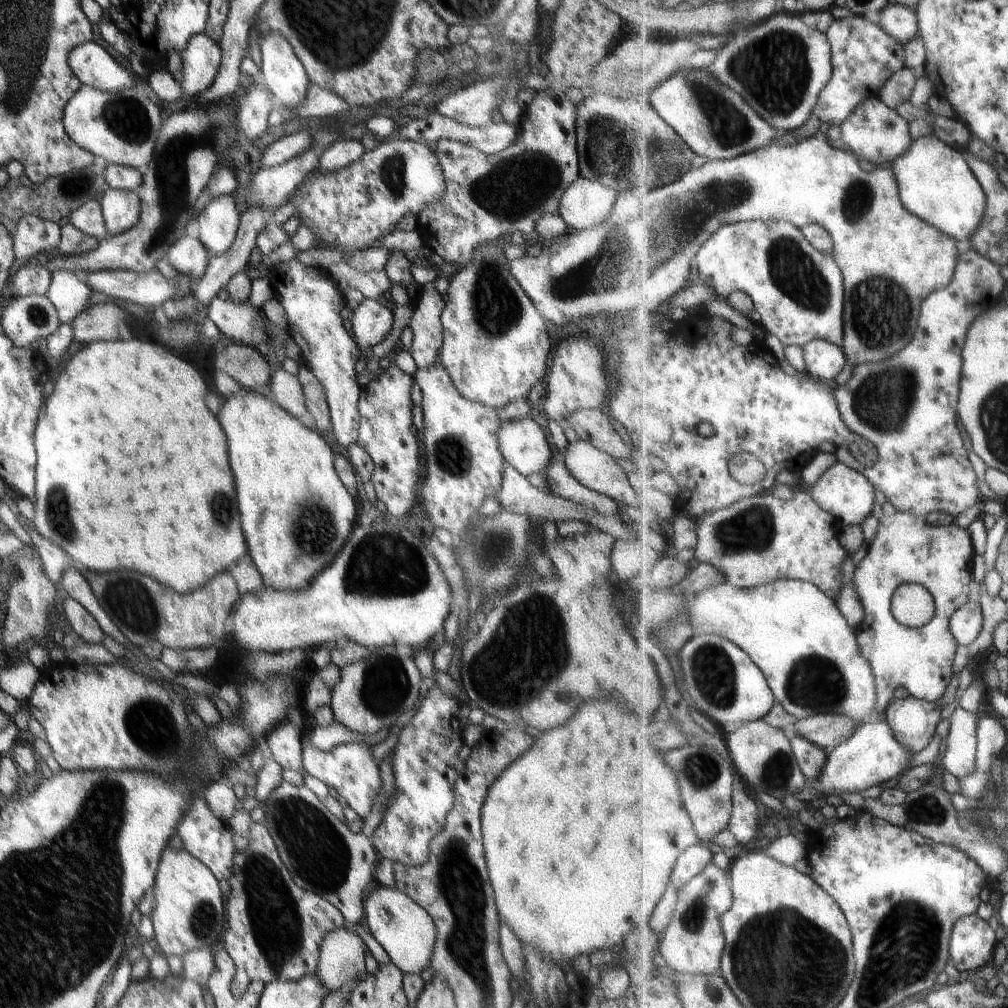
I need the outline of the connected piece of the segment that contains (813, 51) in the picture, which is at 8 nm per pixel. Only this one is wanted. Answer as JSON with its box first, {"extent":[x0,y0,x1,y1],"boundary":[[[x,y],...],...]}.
{"extent":[712,10,834,133],"boundary":[[[781,10],[767,21],[748,28],[744,26],[744,30],[738,32],[738,38],[720,52],[718,62],[714,62],[712,70],[723,83],[735,88],[758,114],[781,133],[785,133],[788,130],[802,128],[812,118],[812,114],[815,114],[815,106],[819,103],[824,88],[834,78],[833,44],[827,33],[814,27],[810,28],[800,19],[800,15],[786,14]]]}

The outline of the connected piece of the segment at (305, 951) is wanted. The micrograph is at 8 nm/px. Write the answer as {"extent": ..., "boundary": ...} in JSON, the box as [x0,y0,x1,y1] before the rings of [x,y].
{"extent":[219,822,346,994],"boundary":[[[252,822],[250,837],[250,844],[244,850],[236,850],[234,853],[232,876],[227,880],[231,891],[225,903],[225,928],[219,941],[235,964],[236,974],[232,982],[234,994],[242,994],[248,982],[260,981],[267,985],[283,980],[296,981],[314,974],[324,937],[332,929],[346,924],[342,913],[333,904],[316,893],[300,888],[292,880],[265,824]]]}

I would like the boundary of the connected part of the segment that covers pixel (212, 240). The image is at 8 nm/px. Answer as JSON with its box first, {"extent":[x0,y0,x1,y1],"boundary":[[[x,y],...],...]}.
{"extent":[196,195,241,256],"boundary":[[[220,195],[207,202],[196,216],[200,226],[198,236],[203,245],[209,250],[210,256],[217,256],[226,252],[232,246],[237,235],[241,210],[236,195]]]}

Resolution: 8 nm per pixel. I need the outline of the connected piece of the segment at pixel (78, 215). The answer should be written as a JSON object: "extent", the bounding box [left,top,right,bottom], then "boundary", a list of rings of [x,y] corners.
{"extent":[69,200,110,241],"boundary":[[[89,200],[72,211],[69,224],[81,230],[84,234],[96,237],[99,241],[110,237],[102,214],[101,204],[96,200]]]}

